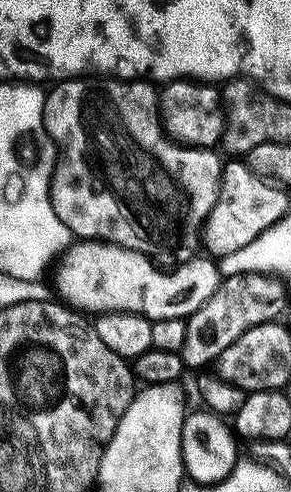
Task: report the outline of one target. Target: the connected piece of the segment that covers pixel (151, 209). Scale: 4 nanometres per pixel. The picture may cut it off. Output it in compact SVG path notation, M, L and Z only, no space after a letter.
M63 79L50 90L46 90L43 99L43 122L47 133L55 141L57 160L55 171L51 174L51 206L57 211L57 219L69 227L72 238L105 241L112 245L120 245L123 249L132 249L151 258L159 267L174 267L191 261L201 249L201 234L207 223L207 216L219 198L219 182L223 175L223 165L215 154L214 148L197 149L180 145L171 140L163 131L163 122L159 116L159 93L156 86L146 79L137 81L120 81L118 79Z

